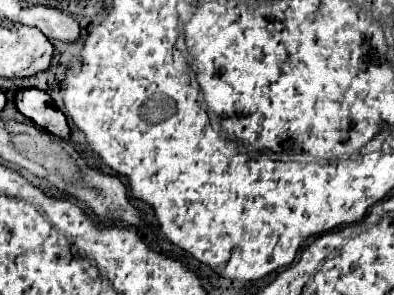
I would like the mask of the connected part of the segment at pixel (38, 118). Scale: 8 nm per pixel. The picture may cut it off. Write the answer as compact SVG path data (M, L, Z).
M36 88L18 92L16 94L16 108L24 116L28 116L34 124L46 128L54 136L70 138L70 126L68 126L64 112L54 108L54 102L46 92L40 92Z

